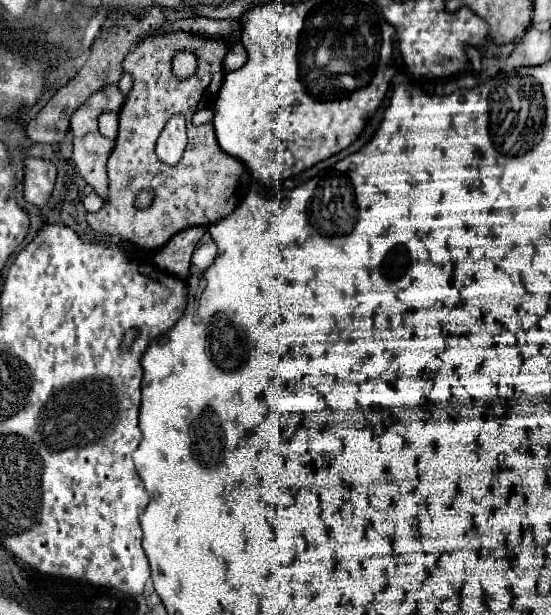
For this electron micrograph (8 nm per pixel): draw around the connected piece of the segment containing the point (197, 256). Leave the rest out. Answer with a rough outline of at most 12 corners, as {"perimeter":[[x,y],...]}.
{"perimeter":[[213,241],[195,249],[193,269],[207,271],[217,255]]}

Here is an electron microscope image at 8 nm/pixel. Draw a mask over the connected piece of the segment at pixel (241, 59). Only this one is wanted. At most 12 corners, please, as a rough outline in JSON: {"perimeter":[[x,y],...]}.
{"perimeter":[[233,43],[225,57],[225,71],[241,69],[247,51],[241,43]]}

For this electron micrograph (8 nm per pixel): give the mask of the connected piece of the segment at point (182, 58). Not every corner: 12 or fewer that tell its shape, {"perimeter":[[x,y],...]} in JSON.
{"perimeter":[[179,53],[172,62],[177,77],[193,75],[197,57]]}

